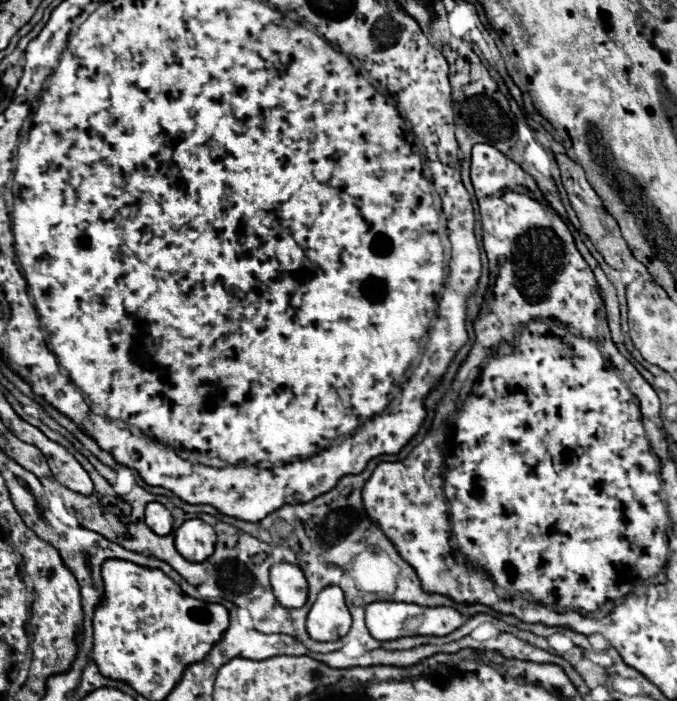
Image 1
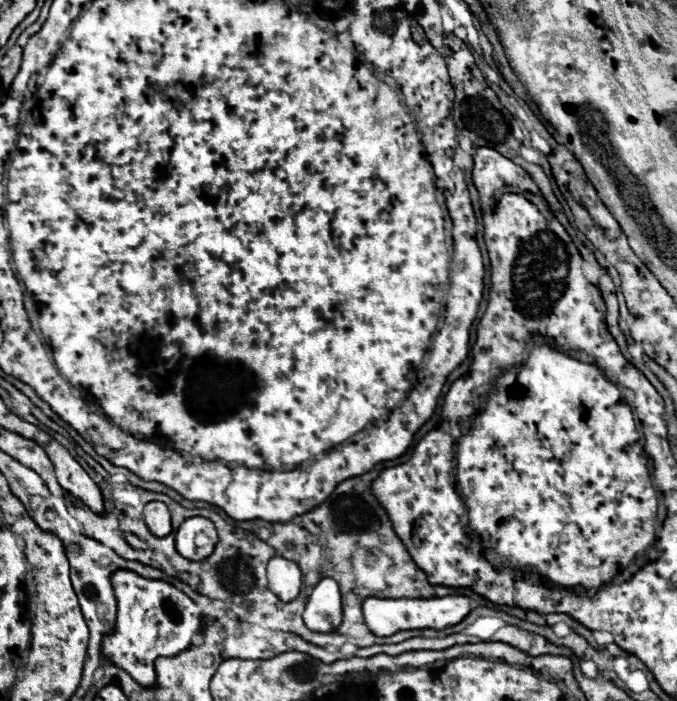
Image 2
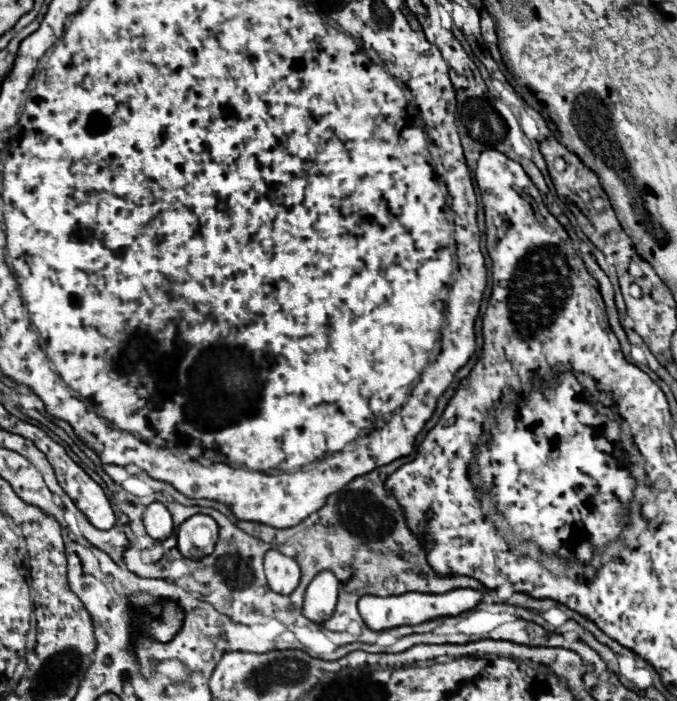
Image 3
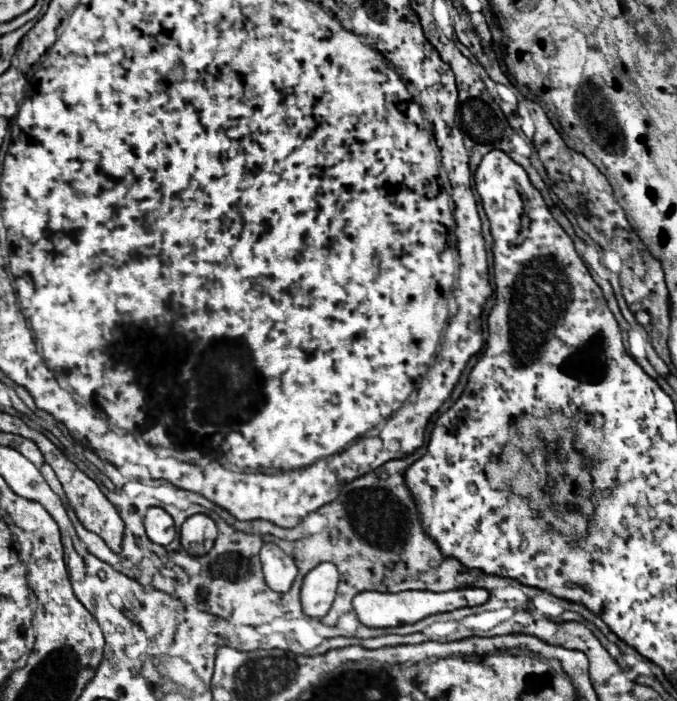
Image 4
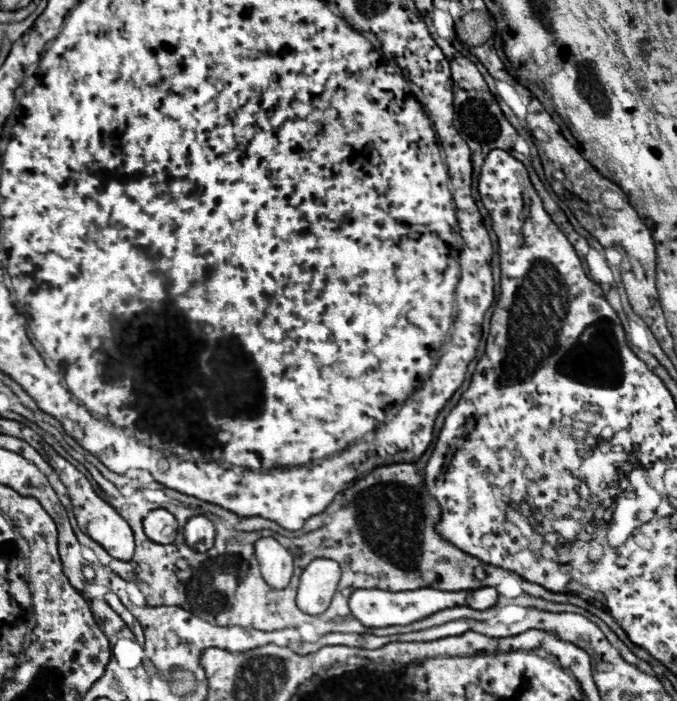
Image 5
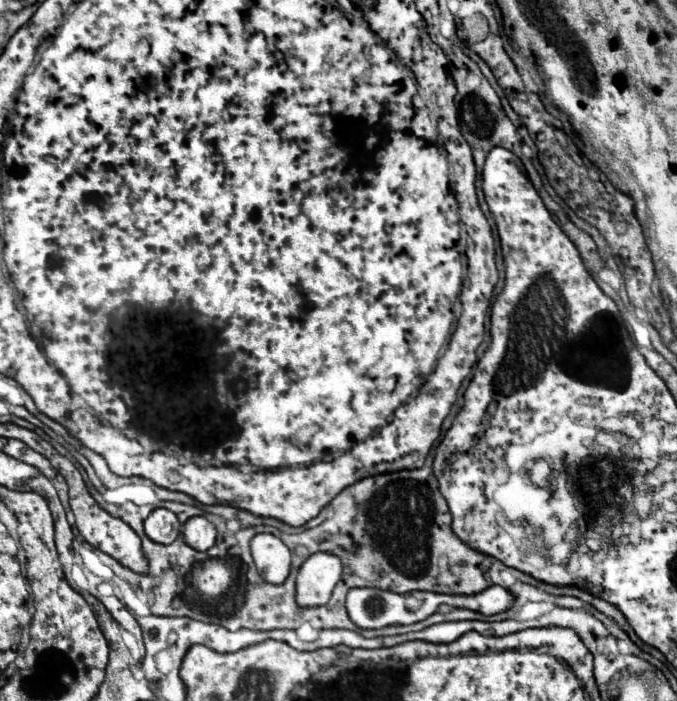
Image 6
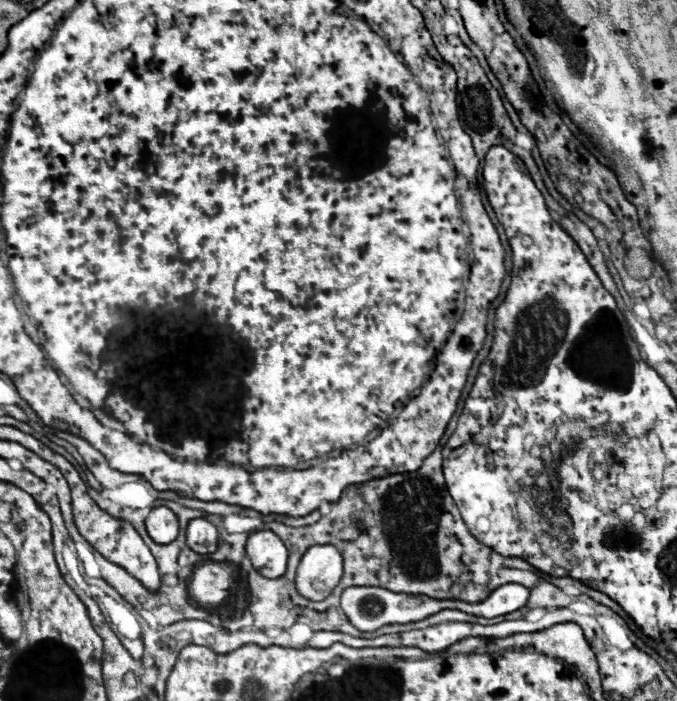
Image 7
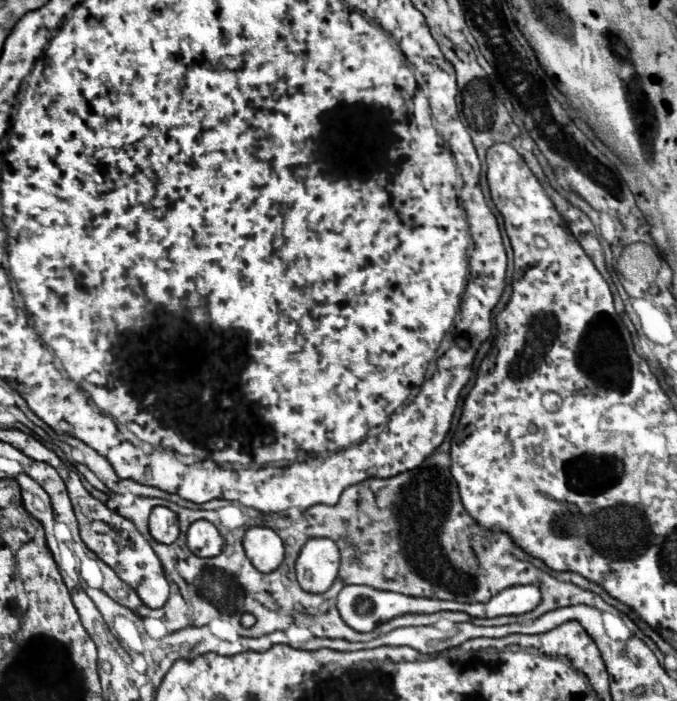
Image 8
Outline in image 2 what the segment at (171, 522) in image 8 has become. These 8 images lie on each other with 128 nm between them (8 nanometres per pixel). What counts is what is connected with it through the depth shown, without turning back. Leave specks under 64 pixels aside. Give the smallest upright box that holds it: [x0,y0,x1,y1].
[144,502,172,536]

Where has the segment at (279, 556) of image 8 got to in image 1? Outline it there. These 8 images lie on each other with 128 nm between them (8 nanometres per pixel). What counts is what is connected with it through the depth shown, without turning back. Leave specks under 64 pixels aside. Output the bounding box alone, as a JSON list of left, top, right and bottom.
[270,564,308,608]

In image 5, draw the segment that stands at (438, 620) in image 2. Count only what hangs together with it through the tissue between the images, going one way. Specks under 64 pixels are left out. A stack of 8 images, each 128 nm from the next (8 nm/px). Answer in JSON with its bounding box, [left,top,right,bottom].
[350,588,498,628]

